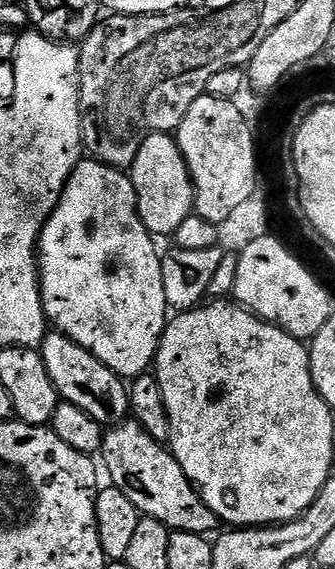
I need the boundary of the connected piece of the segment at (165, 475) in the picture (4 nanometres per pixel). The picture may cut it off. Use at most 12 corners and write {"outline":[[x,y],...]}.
{"outline":[[137,421],[104,433],[110,485],[140,515],[211,536],[219,518]]}

